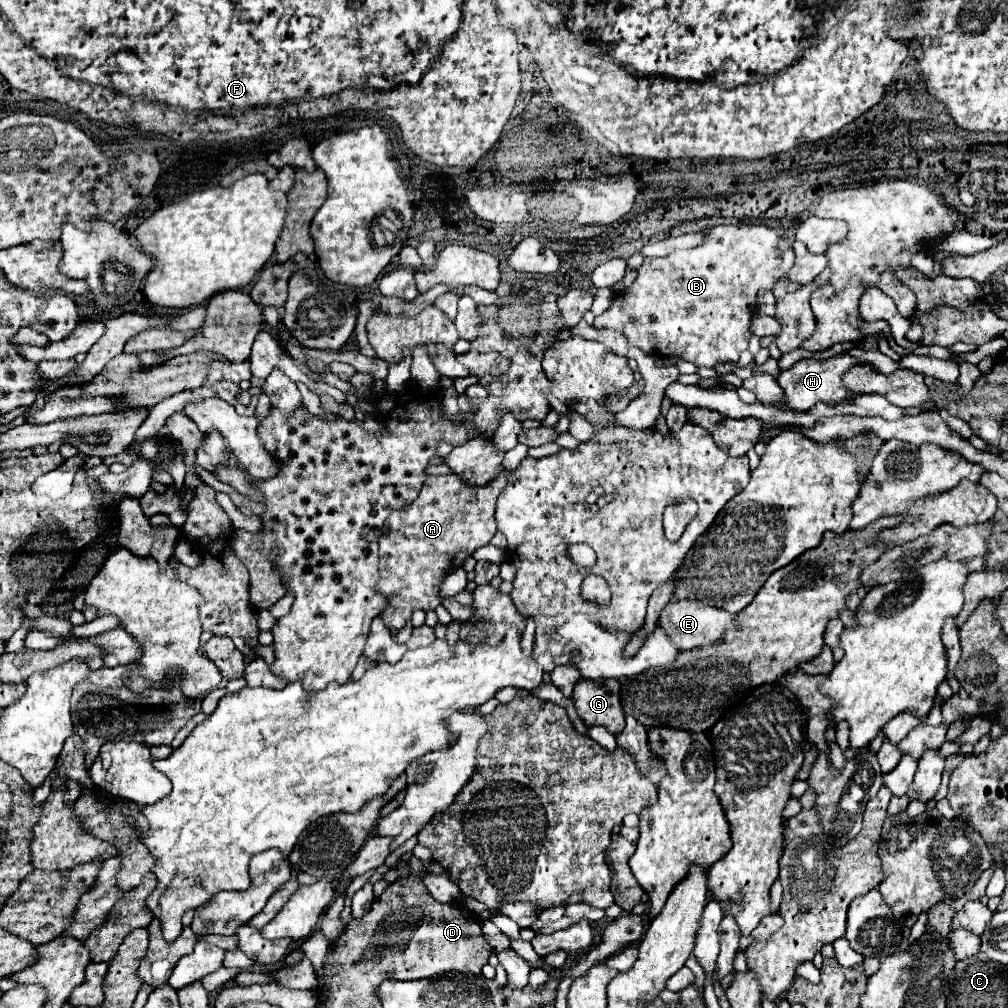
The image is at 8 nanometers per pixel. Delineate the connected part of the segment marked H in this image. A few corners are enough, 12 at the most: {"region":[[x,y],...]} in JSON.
{"region":[[848,354],[798,360],[782,372],[786,402],[808,410],[842,402],[842,374],[858,360]]}

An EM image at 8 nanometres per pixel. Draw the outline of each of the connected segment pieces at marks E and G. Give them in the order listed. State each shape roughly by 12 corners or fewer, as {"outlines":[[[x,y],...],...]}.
{"outlines":[[[670,602],[660,626],[680,650],[718,640],[734,616]],[[580,680],[574,706],[582,722],[624,730],[620,682]]]}

